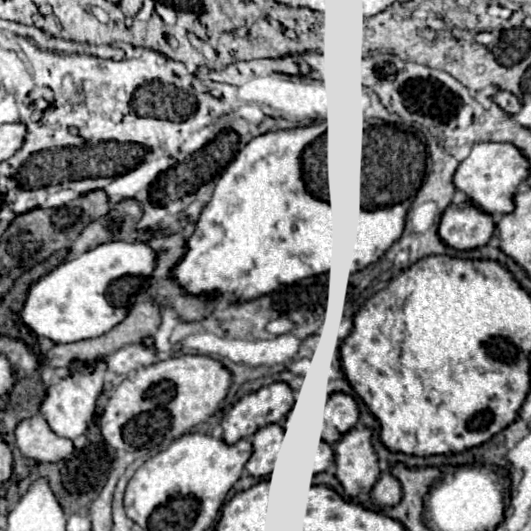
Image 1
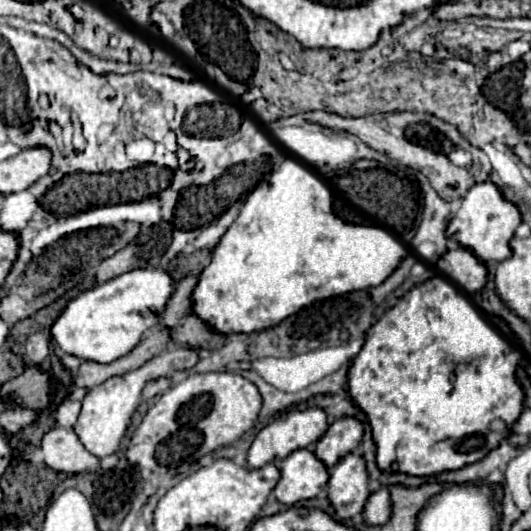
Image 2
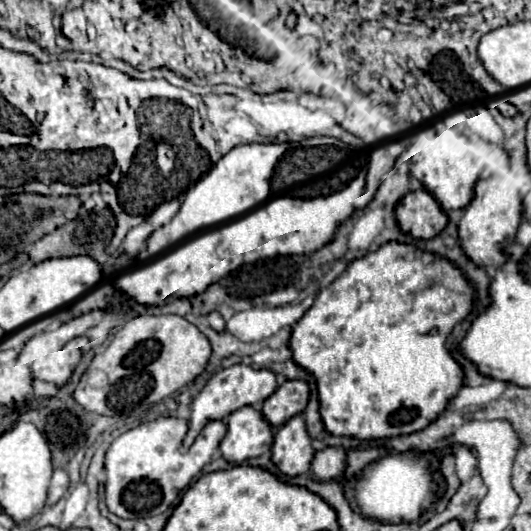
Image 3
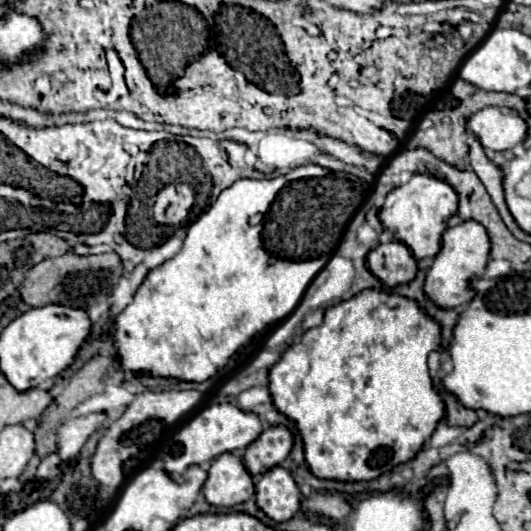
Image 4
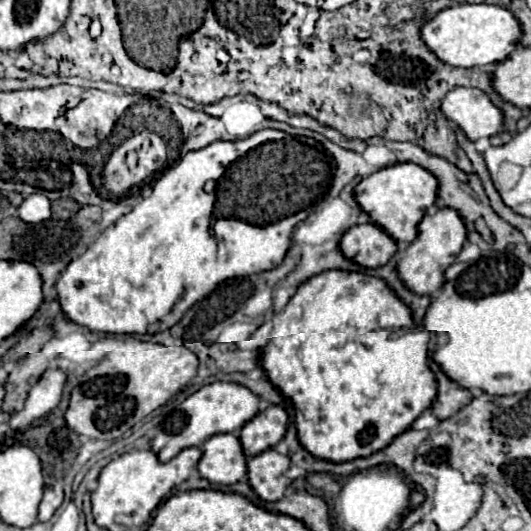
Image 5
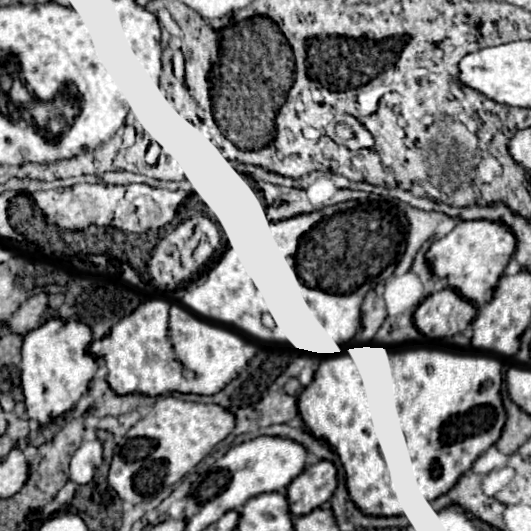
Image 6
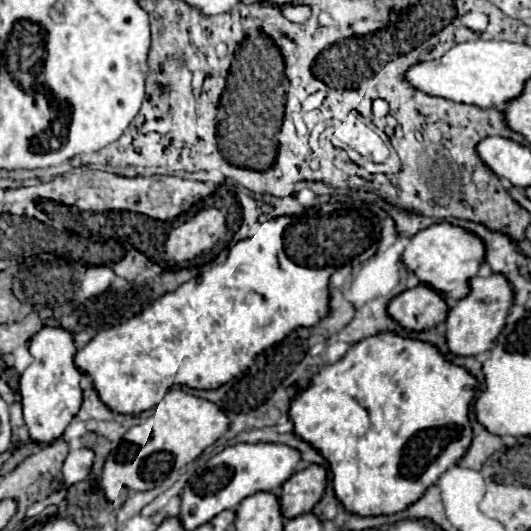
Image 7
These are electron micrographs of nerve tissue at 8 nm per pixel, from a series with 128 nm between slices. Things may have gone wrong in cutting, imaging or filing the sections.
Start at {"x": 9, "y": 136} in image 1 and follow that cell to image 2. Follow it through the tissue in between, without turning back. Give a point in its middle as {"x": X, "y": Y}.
{"x": 17, "y": 175}

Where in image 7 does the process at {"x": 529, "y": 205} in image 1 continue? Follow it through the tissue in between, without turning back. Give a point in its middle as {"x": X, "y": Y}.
{"x": 473, "y": 326}

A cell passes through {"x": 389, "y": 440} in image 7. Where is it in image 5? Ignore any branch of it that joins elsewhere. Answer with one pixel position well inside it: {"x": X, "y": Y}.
{"x": 356, "y": 365}

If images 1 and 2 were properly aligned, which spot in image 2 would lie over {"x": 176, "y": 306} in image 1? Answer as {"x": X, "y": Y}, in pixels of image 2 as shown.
{"x": 218, "y": 320}

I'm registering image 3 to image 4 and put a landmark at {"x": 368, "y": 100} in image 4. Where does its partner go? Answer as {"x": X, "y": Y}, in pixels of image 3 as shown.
{"x": 347, "y": 71}

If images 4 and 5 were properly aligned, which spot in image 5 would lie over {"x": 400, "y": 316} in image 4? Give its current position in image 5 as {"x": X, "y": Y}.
{"x": 387, "y": 288}

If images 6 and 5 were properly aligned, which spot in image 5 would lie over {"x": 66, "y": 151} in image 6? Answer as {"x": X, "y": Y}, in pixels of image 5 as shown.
{"x": 11, "y": 69}

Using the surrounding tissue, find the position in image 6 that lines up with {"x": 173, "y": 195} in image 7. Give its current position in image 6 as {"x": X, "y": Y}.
{"x": 159, "y": 217}

